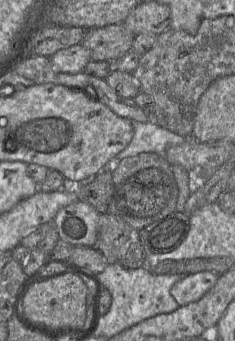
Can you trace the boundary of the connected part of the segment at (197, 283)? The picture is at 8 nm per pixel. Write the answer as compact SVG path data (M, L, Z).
M210 271L189 274L175 283L170 293L183 307L202 298L216 284L219 276Z

